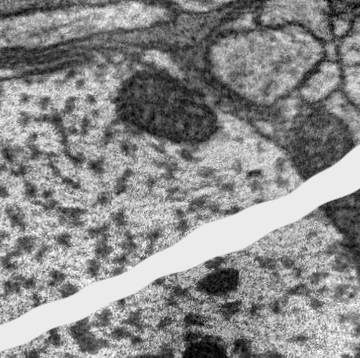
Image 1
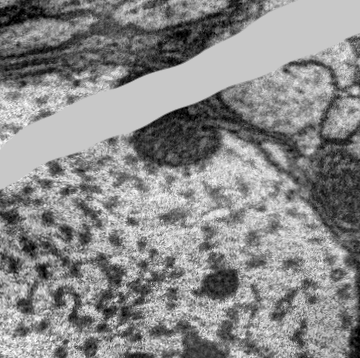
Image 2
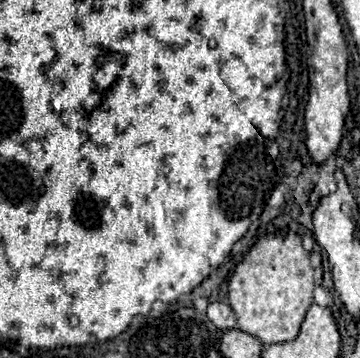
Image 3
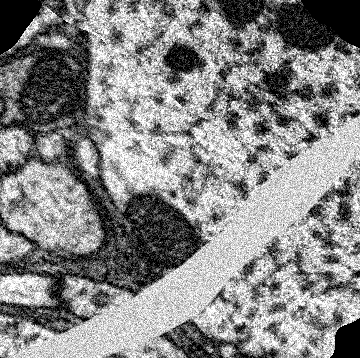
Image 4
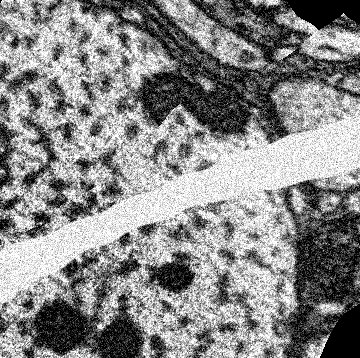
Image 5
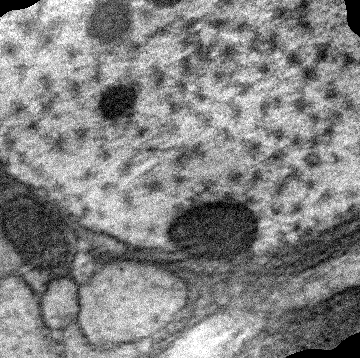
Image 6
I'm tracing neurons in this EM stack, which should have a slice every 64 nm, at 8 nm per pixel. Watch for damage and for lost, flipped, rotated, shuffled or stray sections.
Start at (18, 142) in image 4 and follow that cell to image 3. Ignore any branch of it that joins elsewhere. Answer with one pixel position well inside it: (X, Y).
(244, 353)

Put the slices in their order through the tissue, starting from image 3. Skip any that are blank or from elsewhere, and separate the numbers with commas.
3, 6, 2, 4, 5, 1

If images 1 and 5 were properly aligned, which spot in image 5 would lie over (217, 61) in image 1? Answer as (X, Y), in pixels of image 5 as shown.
(281, 90)

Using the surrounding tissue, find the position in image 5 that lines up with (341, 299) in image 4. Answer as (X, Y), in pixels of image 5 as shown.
(14, 69)

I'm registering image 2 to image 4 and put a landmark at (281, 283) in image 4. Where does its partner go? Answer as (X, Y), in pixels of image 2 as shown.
(78, 175)

